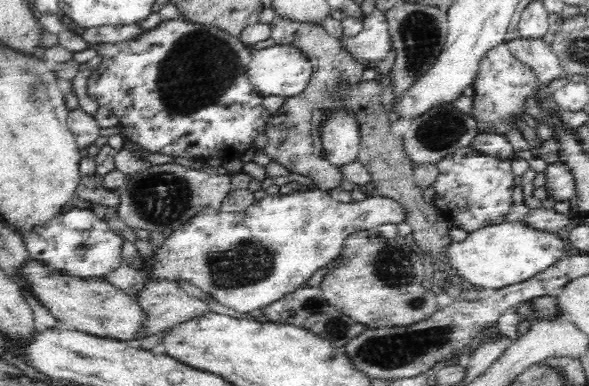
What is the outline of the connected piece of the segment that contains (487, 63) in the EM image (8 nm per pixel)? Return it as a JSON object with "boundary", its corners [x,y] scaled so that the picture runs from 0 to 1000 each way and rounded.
{"boundary":[[[859,109],[835,132],[815,163],[815,194],[805,215],[803,272],[800,298],[812,316],[812,334],[830,334],[835,345],[859,352],[862,334],[876,332],[876,308],[890,303],[890,267],[917,220],[907,181],[879,158],[862,127]]]}

